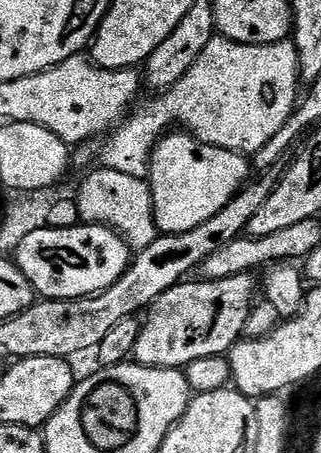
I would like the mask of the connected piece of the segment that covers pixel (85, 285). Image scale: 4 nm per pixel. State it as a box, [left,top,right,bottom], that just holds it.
[16,223,131,301]

